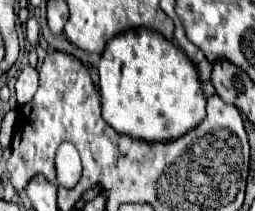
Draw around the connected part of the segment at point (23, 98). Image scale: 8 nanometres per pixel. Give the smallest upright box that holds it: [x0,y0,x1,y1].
[16,65,38,105]

